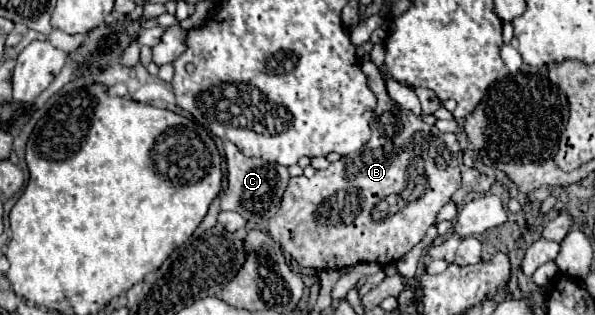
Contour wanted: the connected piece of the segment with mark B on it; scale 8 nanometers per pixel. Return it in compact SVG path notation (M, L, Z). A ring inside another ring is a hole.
M363 60L361 68L367 74L369 86L379 100L375 118L371 120L371 140L363 146L363 150L343 156L329 168L317 170L311 178L291 178L279 212L269 220L271 238L275 238L275 242L279 242L283 250L289 252L303 268L339 270L359 262L377 262L381 266L395 264L415 244L421 242L427 228L437 222L441 208L461 186L457 136L439 132L435 126L425 124L421 116L415 116L391 100L379 68L371 60ZM387 198L399 200L399 204L391 204Z

